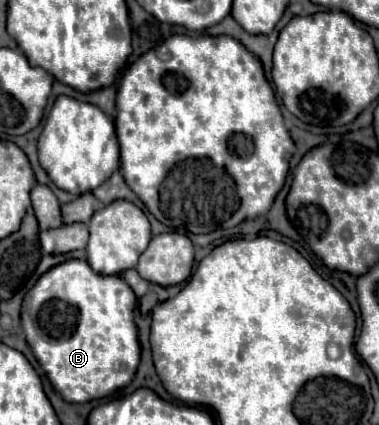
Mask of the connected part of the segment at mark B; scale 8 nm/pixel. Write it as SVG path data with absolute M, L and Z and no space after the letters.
M71 259L51 267L39 283L25 295L21 325L29 347L41 369L47 373L55 391L69 403L87 403L111 395L131 383L141 359L141 347L135 325L135 293L119 275L99 275L87 261Z

